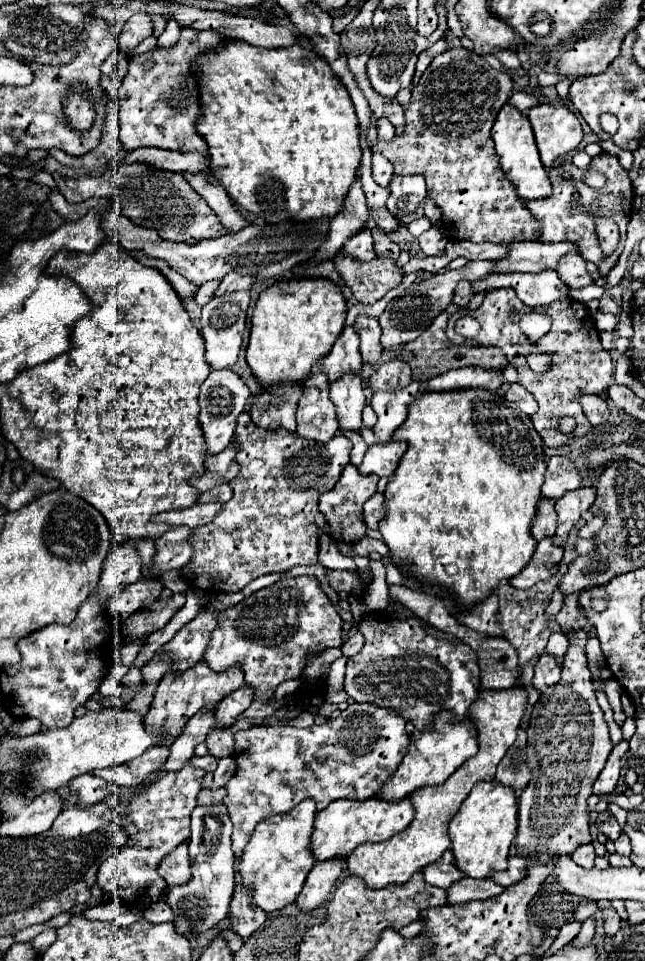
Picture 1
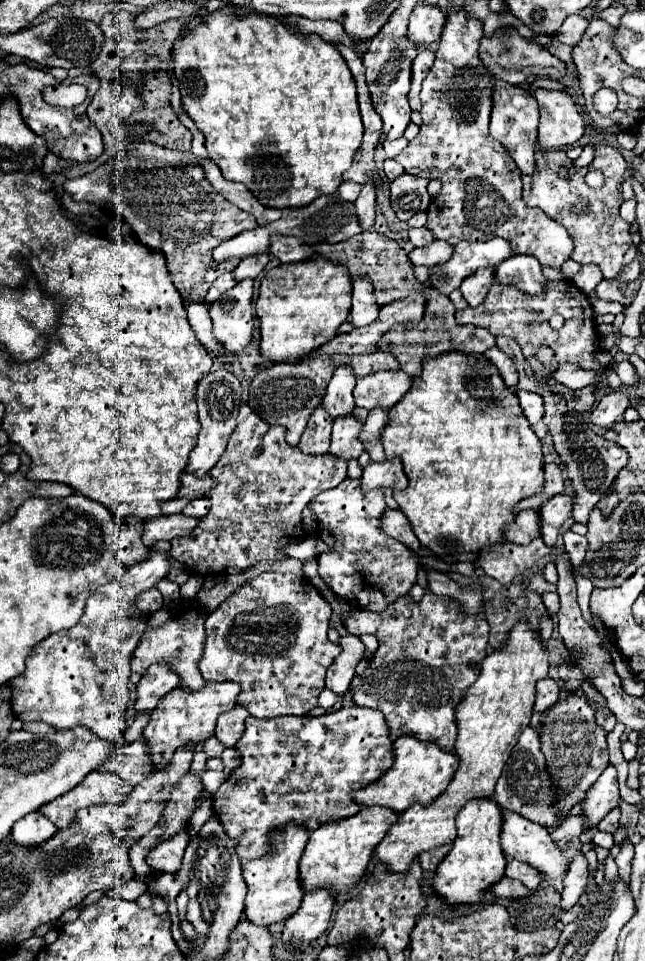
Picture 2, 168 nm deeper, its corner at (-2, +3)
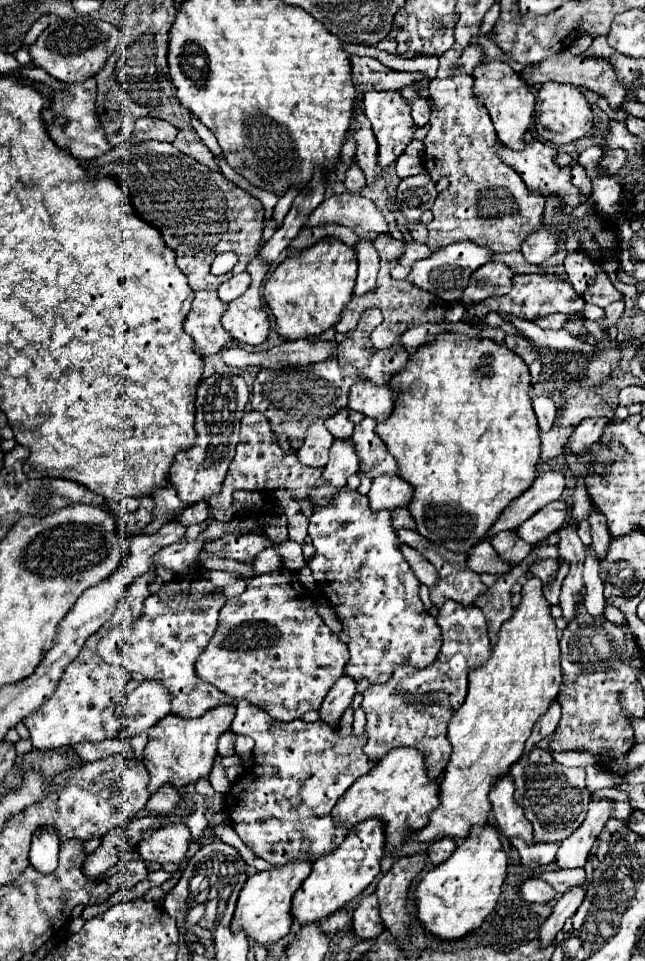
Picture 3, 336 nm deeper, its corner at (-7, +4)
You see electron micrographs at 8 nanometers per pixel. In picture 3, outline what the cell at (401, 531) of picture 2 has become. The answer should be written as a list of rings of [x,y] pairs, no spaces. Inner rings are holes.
[[[401,529],[401,531],[397,531],[397,535],[399,535],[399,539],[401,539],[403,543],[407,543],[407,545],[413,547],[413,549],[417,549],[423,557],[427,557],[427,559],[435,565],[435,569],[437,569],[437,573],[439,573],[439,581],[437,581],[435,587],[429,589],[429,593],[431,593],[431,601],[433,601],[433,605],[435,605],[437,609],[439,609],[447,599],[453,599],[453,601],[457,601],[457,603],[461,603],[461,605],[467,607],[467,605],[473,605],[477,597],[485,595],[487,587],[481,583],[481,579],[479,579],[479,575],[477,575],[475,571],[467,571],[465,555],[463,555],[463,553],[453,553],[453,551],[445,549],[443,545],[435,545],[435,543],[423,539],[423,535],[419,535],[417,531]]]

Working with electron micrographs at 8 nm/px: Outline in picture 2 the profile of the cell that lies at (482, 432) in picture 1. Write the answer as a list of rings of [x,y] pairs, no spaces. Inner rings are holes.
[[[446,354],[446,356],[436,356],[426,360],[424,370],[418,378],[414,378],[414,388],[410,388],[410,392],[406,392],[406,396],[394,404],[390,408],[390,422],[388,426],[382,430],[382,442],[384,442],[384,450],[386,450],[386,458],[394,458],[398,456],[402,460],[404,472],[408,476],[408,486],[404,490],[394,490],[394,500],[398,502],[398,508],[404,512],[404,516],[408,518],[416,538],[420,540],[422,548],[430,548],[430,552],[434,552],[436,556],[452,556],[452,564],[460,562],[460,560],[468,560],[468,562],[476,562],[476,558],[480,558],[480,550],[484,548],[492,548],[498,544],[506,542],[506,524],[514,522],[516,518],[516,504],[528,496],[534,496],[536,492],[540,492],[544,488],[544,462],[542,462],[542,444],[538,440],[538,436],[534,434],[530,422],[526,420],[520,404],[518,404],[518,396],[500,380],[500,374],[494,366],[488,364],[488,360],[484,356],[462,356],[462,354]]]

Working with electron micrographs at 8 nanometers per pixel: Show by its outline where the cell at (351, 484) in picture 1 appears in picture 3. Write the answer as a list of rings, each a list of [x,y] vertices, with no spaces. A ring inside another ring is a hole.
[[[343,487],[331,507],[313,511],[309,517],[309,537],[313,539],[315,555],[307,561],[307,567],[311,569],[319,591],[335,609],[335,615],[343,625],[339,639],[349,647],[351,659],[343,673],[355,681],[367,679],[369,683],[385,683],[397,665],[411,665],[415,669],[429,667],[441,649],[441,629],[435,617],[423,613],[423,603],[419,599],[421,583],[399,551],[399,537],[391,527],[391,511],[371,513],[367,497]]]

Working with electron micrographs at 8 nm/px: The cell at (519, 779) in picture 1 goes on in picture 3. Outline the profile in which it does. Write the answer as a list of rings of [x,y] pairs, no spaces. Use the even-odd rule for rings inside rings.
[[[535,747],[527,757],[521,757],[509,773],[515,779],[515,801],[533,825],[533,843],[561,843],[585,821],[591,799],[585,787],[585,769],[563,767],[555,763],[549,751]]]

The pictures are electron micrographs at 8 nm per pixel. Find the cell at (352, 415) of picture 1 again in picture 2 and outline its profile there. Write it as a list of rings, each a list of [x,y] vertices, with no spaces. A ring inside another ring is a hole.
[[[354,414],[348,416],[338,416],[334,420],[334,428],[332,428],[332,444],[330,444],[330,452],[334,456],[340,456],[344,460],[350,458],[358,458],[364,450],[362,440],[358,438],[362,432],[362,420],[358,420]]]

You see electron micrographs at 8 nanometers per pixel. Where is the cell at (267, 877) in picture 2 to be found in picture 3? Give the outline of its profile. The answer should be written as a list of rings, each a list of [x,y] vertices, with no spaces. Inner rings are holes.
[[[305,859],[305,861],[287,863],[287,865],[271,869],[271,871],[261,871],[257,875],[249,877],[239,893],[235,915],[231,919],[231,931],[233,933],[243,931],[247,935],[247,939],[253,939],[259,945],[273,945],[275,941],[289,935],[289,929],[293,923],[291,913],[289,913],[291,899],[293,899],[293,893],[309,877],[309,873],[311,873],[311,863]]]

